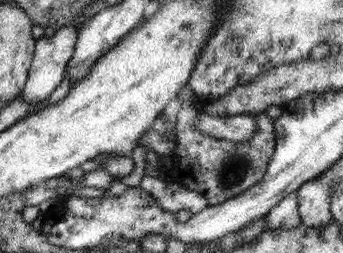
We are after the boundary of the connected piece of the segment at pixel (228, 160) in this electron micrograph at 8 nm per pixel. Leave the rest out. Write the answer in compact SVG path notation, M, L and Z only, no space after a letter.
M185 84L180 92L176 95L175 101L171 101L166 105L166 111L174 118L175 126L175 141L176 150L171 155L174 158L174 174L175 180L179 184L189 191L195 191L201 194L207 202L208 206L215 207L215 205L221 205L225 201L233 199L237 195L246 192L252 186L255 186L264 177L267 164L271 159L275 147L275 134L274 134L274 122L273 119L267 117L264 113L256 115L256 129L255 135L251 136L251 139L245 141L239 141L236 144L234 142L221 140L219 138L202 134L196 128L196 121L198 121L199 109L195 107L193 103L197 101L198 95L192 92L189 84Z

